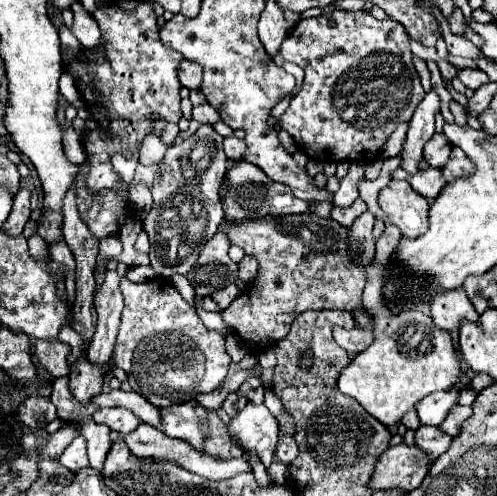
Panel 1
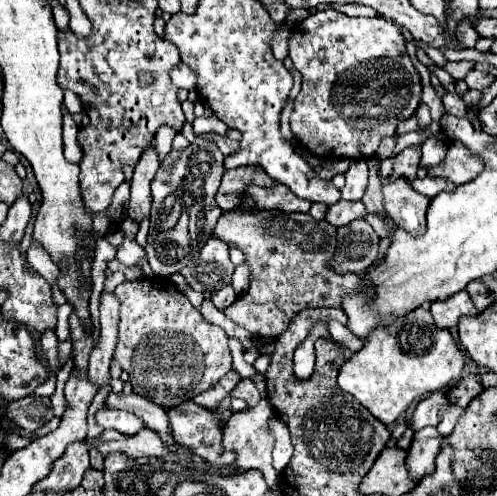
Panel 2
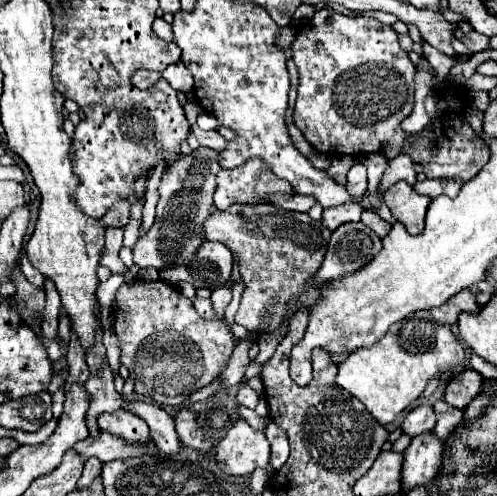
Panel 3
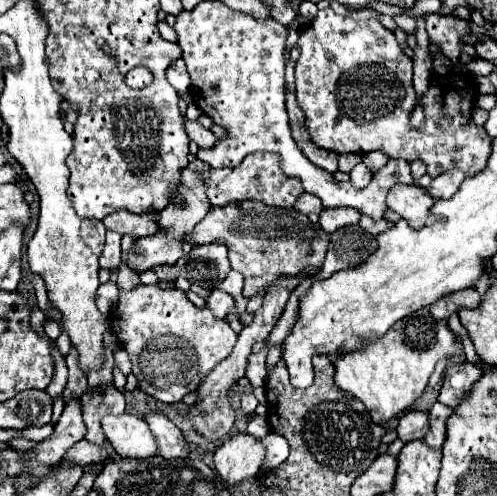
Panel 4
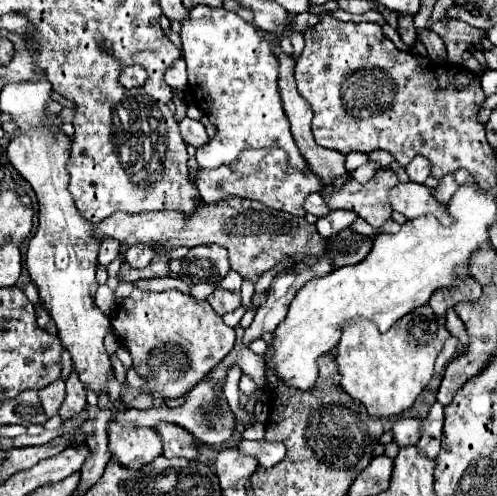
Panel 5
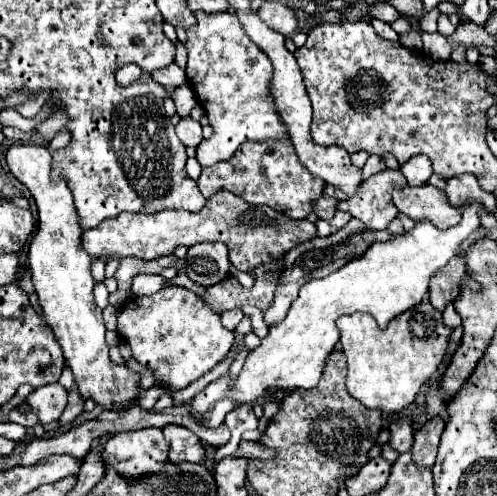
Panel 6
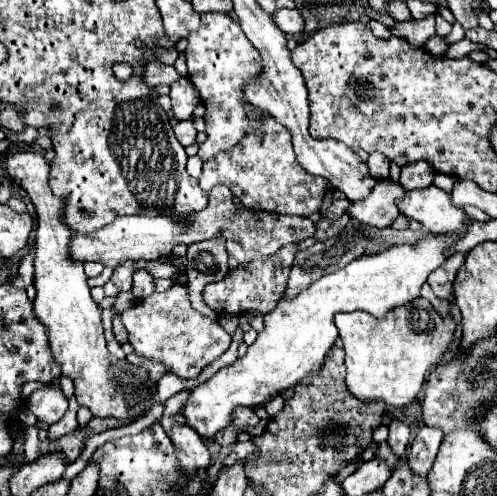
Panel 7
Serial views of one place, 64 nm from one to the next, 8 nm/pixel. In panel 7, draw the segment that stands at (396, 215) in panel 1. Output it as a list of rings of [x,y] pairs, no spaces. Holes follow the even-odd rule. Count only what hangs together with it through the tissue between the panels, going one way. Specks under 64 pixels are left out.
[[[434,184],[422,190],[408,190],[406,196],[398,202],[398,208],[402,214],[420,222],[434,234],[458,232],[466,216],[462,208],[452,204],[450,194]]]

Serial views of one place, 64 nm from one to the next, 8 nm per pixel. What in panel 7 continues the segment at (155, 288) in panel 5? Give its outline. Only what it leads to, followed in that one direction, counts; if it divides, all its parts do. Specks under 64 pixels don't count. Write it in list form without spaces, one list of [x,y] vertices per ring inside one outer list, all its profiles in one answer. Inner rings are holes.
[[[137,269],[133,275],[132,293],[134,298],[142,299],[154,293],[155,278],[144,269]]]

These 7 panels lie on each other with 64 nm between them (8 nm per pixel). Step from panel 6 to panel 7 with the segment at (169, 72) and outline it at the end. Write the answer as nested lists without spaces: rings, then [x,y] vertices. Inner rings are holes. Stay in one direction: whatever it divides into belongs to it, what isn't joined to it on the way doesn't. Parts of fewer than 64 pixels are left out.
[[[158,60],[148,62],[144,68],[144,84],[148,86],[158,86],[158,84],[172,84],[180,78],[174,66],[166,66]]]

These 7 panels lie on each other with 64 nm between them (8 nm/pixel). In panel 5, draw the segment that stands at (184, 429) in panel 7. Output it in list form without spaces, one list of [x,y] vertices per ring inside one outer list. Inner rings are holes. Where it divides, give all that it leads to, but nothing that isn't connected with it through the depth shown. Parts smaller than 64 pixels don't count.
[[[160,422],[156,426],[156,430],[160,432],[160,438],[164,442],[164,456],[166,458],[188,458],[188,460],[196,460],[198,456],[198,444],[196,438],[170,422]]]

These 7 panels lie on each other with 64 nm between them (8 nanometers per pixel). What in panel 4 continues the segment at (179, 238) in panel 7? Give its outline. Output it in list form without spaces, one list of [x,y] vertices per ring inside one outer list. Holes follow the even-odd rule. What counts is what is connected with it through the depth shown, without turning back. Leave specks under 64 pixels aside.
[[[244,200],[232,202],[222,208],[212,206],[204,220],[200,220],[192,232],[184,234],[190,244],[218,242],[228,246],[230,266],[244,276],[244,296],[252,298],[262,288],[274,284],[280,274],[296,276],[306,266],[320,266],[326,256],[330,236],[308,220],[308,216],[296,210],[272,208],[262,202]],[[118,210],[110,216],[106,216],[102,220],[102,224],[106,226],[106,230],[114,230],[122,236],[128,234],[134,240],[140,240],[140,238],[146,238],[146,236],[152,236],[152,234],[160,232],[157,213],[145,214],[145,218],[140,218],[136,214],[126,212],[126,210]]]

